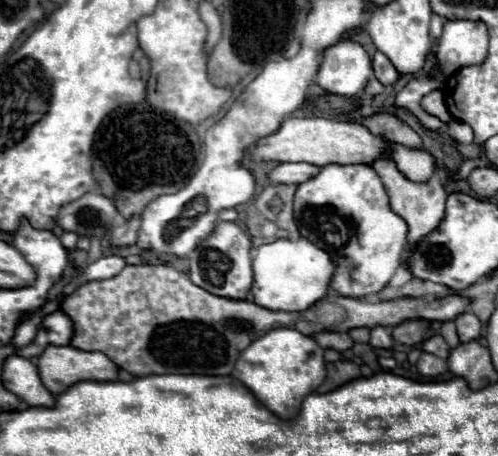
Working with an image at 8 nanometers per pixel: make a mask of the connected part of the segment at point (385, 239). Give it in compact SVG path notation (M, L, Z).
M325 165L319 175L301 183L295 193L295 221L301 237L327 251L335 273L331 287L345 297L379 293L407 251L409 227L389 207L381 177L371 165Z

